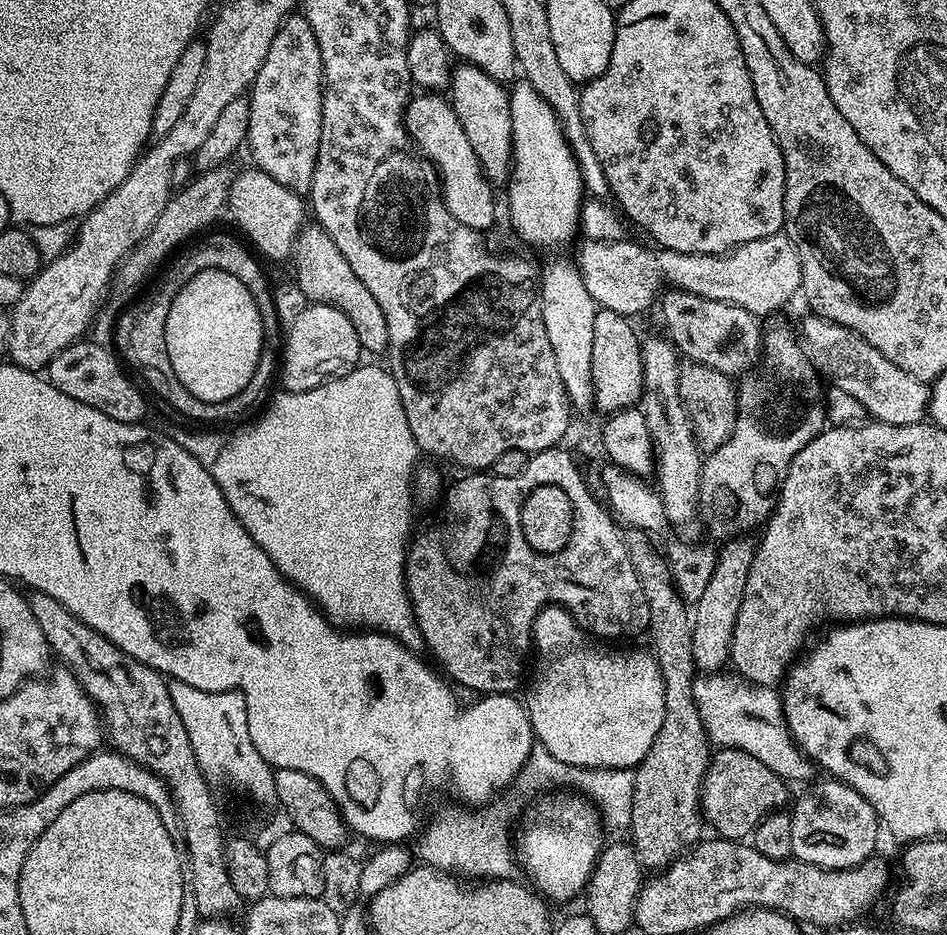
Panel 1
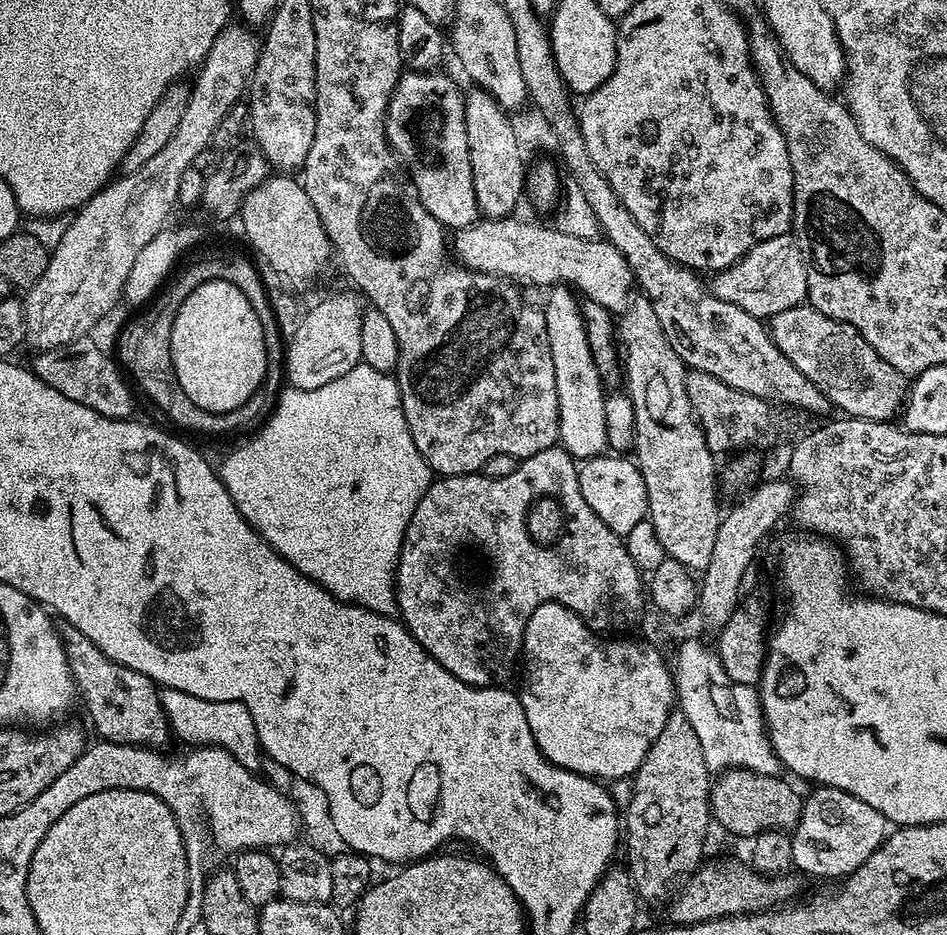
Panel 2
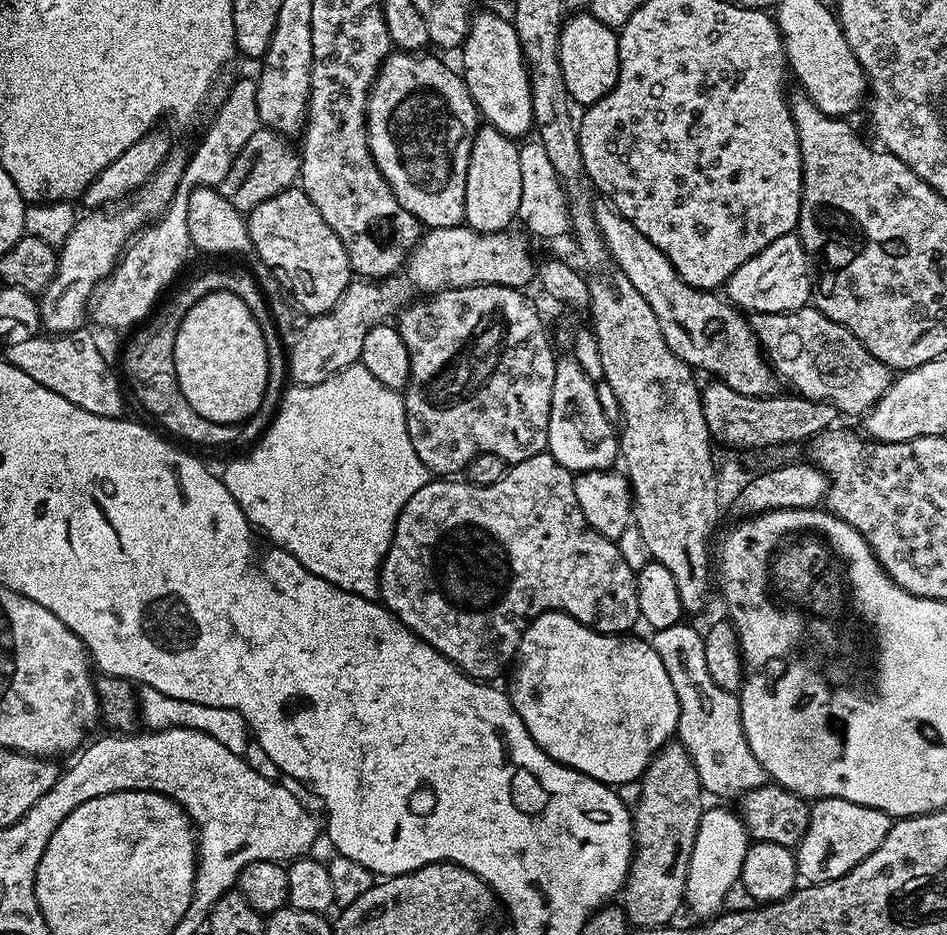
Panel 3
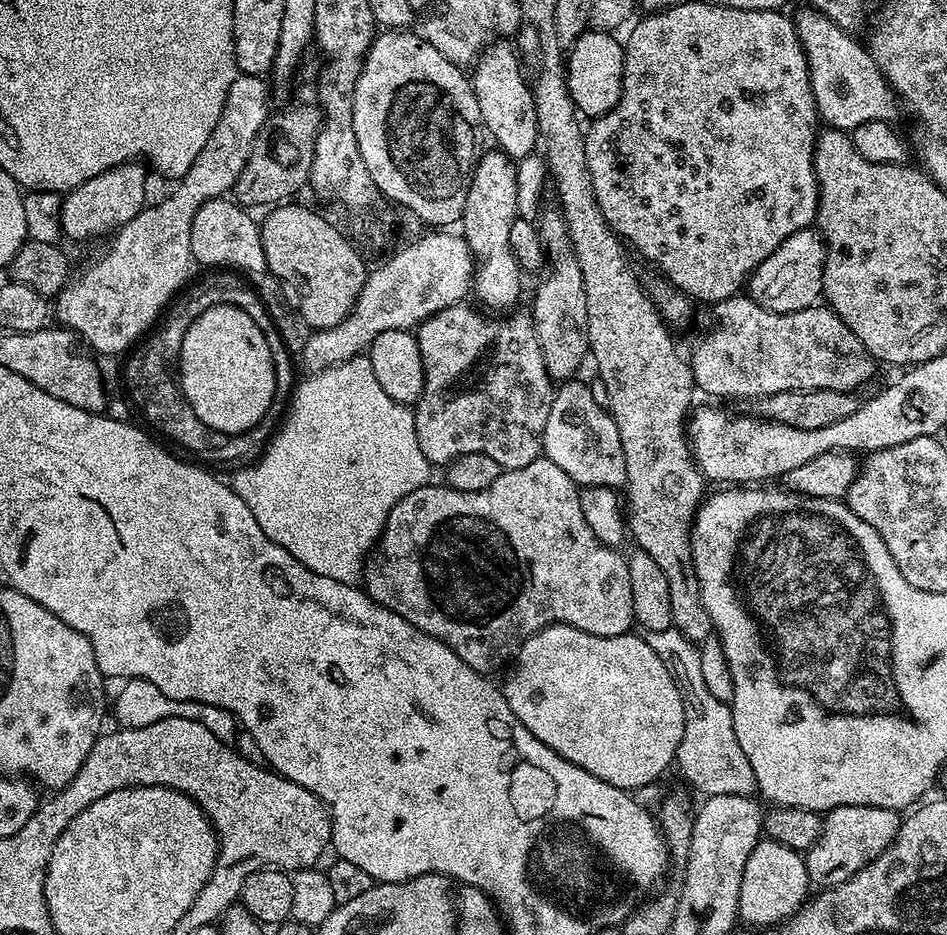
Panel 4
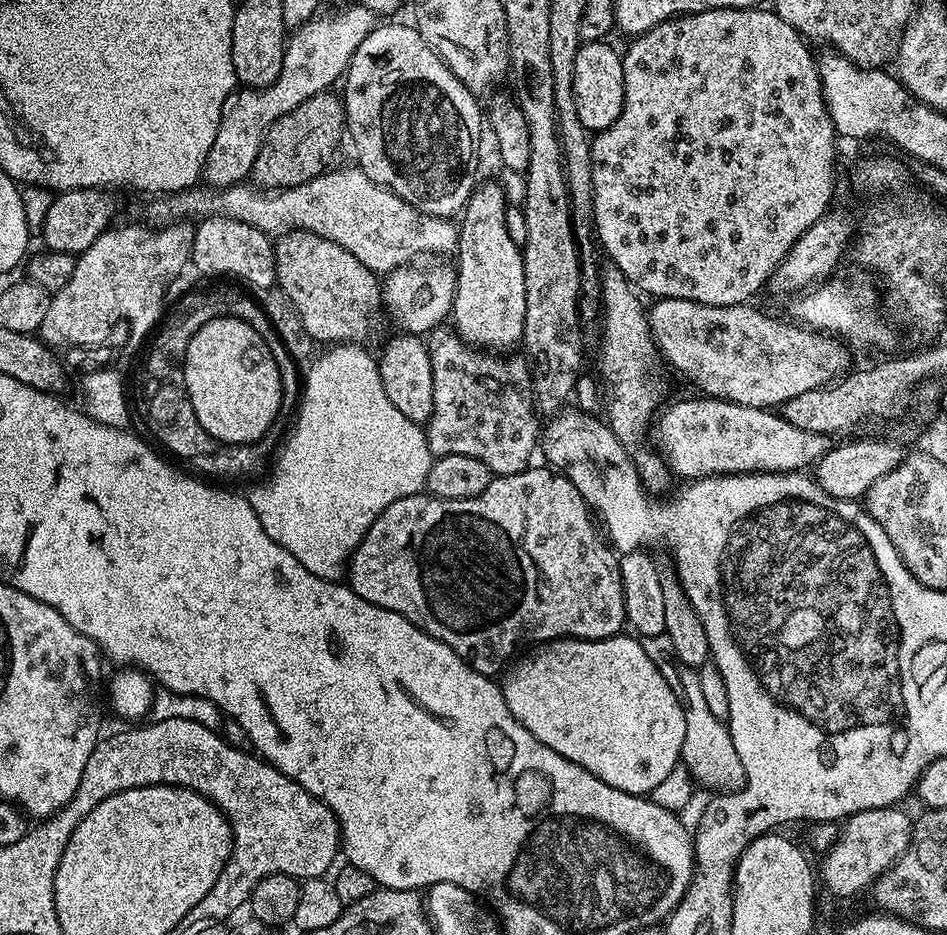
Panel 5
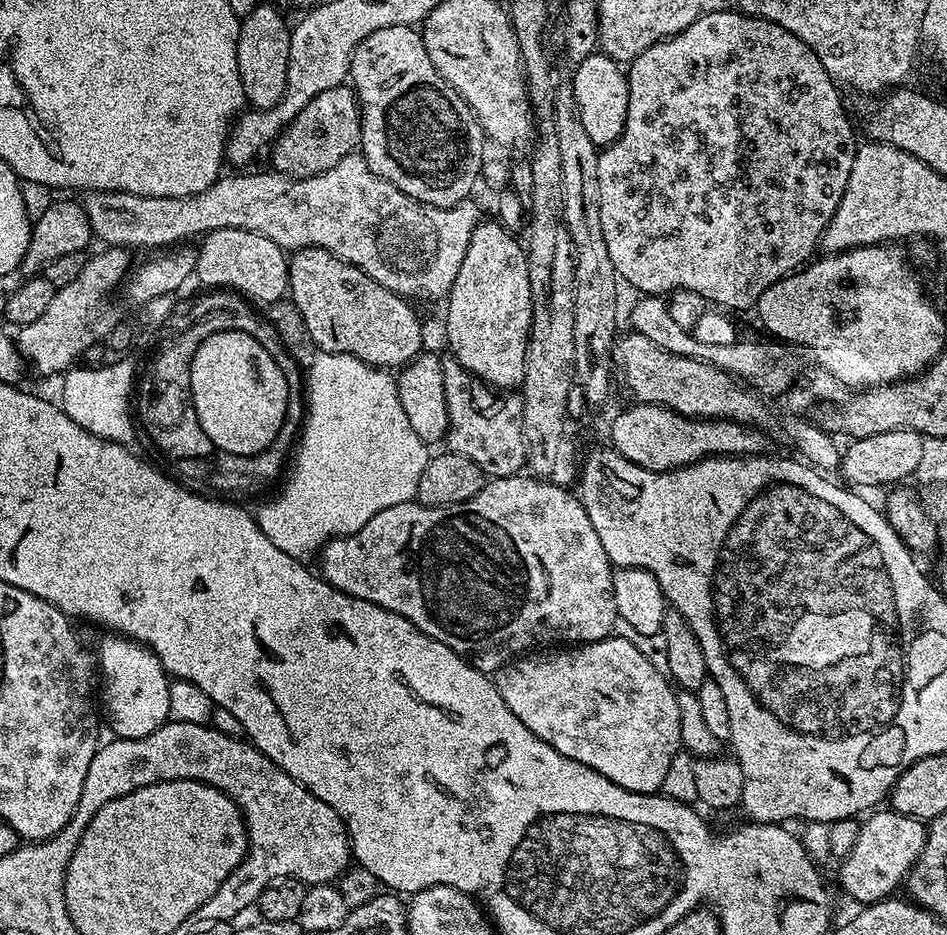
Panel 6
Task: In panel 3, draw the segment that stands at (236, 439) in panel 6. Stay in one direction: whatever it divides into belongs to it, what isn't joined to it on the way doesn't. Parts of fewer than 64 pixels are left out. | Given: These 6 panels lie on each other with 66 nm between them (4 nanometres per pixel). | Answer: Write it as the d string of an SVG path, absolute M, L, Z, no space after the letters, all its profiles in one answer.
M211 292L206 294L206 298L194 302L186 318L182 318L182 326L178 326L178 334L174 338L174 370L186 402L190 402L190 406L210 422L243 424L259 412L262 398L268 394L270 373L266 338L262 338L262 326L258 326L254 314L250 314L250 306L246 306L246 302L233 292Z

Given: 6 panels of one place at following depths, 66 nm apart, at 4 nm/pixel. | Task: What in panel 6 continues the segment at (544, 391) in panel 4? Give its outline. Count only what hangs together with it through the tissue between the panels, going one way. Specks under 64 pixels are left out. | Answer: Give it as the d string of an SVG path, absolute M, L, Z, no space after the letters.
M451 358L444 360L442 386L446 386L448 411L447 451L474 458L485 477L517 475L525 467L528 458L522 420L523 399L519 395L508 394L503 400L499 391L493 390Z

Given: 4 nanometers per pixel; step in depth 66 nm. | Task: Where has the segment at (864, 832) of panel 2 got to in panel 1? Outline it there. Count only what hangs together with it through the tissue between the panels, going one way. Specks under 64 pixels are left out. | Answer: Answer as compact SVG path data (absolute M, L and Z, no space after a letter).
M824 778L821 784L813 783L795 800L790 808L792 825L790 826L790 842L792 843L792 856L797 860L813 864L819 868L852 868L868 859L877 851L876 835L882 832L882 825L876 815L874 806L858 794L849 784L835 778Z

